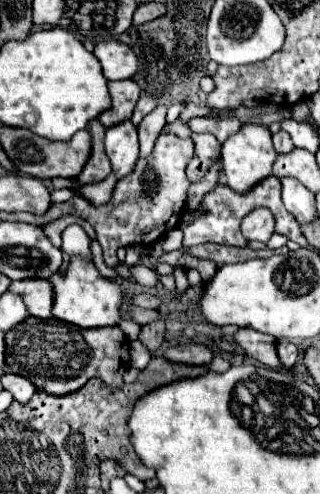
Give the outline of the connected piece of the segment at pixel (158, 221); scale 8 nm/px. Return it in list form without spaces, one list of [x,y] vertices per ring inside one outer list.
[[[162,133],[154,145],[154,151],[150,157],[140,159],[134,167],[134,171],[124,179],[116,183],[114,195],[110,199],[110,205],[102,207],[92,207],[84,197],[74,195],[70,201],[52,205],[46,215],[32,215],[32,213],[16,213],[16,221],[26,221],[34,223],[38,227],[48,225],[50,221],[62,217],[62,215],[78,215],[84,221],[88,221],[96,235],[98,243],[104,249],[104,261],[108,267],[116,267],[116,249],[118,247],[128,247],[128,245],[146,245],[152,243],[154,237],[162,237],[170,229],[178,227],[180,215],[188,197],[188,187],[190,181],[186,179],[186,165],[192,159],[192,141],[190,139],[180,139],[174,133]]]

